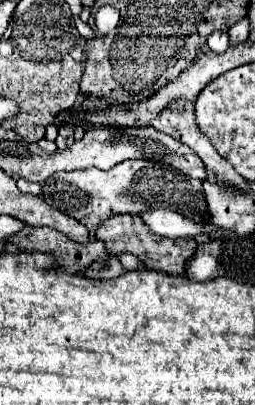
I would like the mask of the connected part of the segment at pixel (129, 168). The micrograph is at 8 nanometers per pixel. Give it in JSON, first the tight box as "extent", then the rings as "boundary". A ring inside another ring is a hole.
{"extent":[43,160,207,238],"boundary":[[[125,160],[107,172],[101,170],[79,170],[79,172],[57,172],[43,186],[43,200],[49,206],[77,218],[87,226],[89,238],[95,238],[95,226],[107,220],[111,214],[141,214],[155,208],[177,210],[179,214],[193,218],[195,222],[207,220],[201,180],[193,180],[171,166],[153,160]]]}

